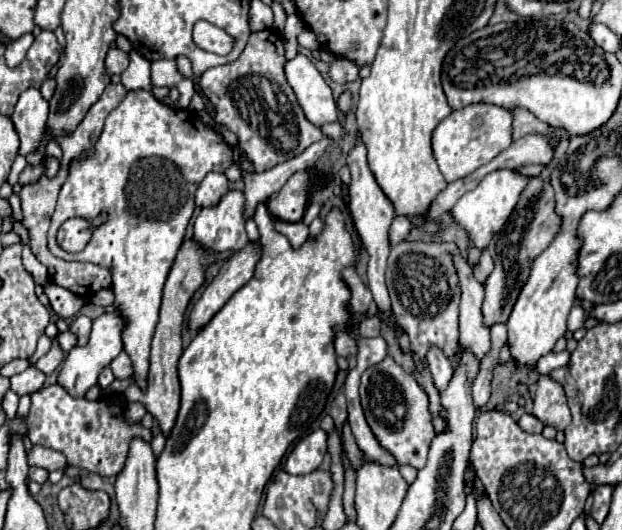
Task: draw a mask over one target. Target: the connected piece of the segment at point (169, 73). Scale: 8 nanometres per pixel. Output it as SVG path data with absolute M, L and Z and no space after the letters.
M156 60L152 62L152 84L154 86L176 86L180 98L176 100L176 108L184 108L184 78L176 72L176 60Z

